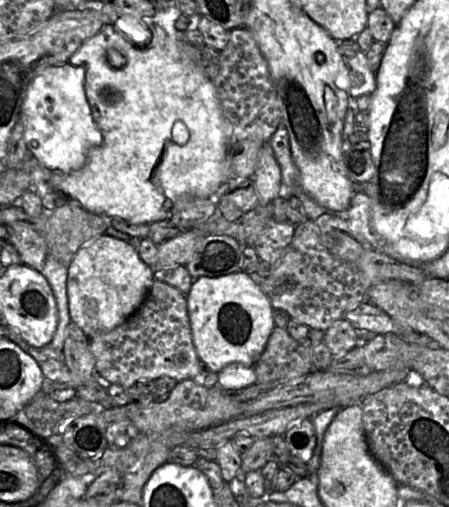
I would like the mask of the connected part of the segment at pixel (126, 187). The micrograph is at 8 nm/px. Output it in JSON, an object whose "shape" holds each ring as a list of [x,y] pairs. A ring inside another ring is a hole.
{"shape":[[[105,23],[103,27],[91,38],[85,41],[81,47],[69,58],[69,63],[74,66],[83,66],[86,69],[84,87],[87,93],[89,108],[93,121],[100,130],[101,143],[94,147],[88,155],[85,165],[69,173],[59,171],[52,172],[52,184],[70,199],[78,202],[89,212],[103,217],[122,218],[134,224],[151,224],[165,220],[169,217],[174,204],[183,196],[191,195],[199,198],[215,198],[221,192],[223,181],[223,167],[228,148],[230,146],[230,125],[224,119],[217,90],[213,80],[207,75],[177,46],[176,37],[169,37],[167,33],[157,28],[152,31],[153,36],[145,47],[138,47],[124,38],[114,24]],[[110,48],[119,50],[124,54],[126,63],[123,67],[111,67],[107,60],[107,51]]]}

